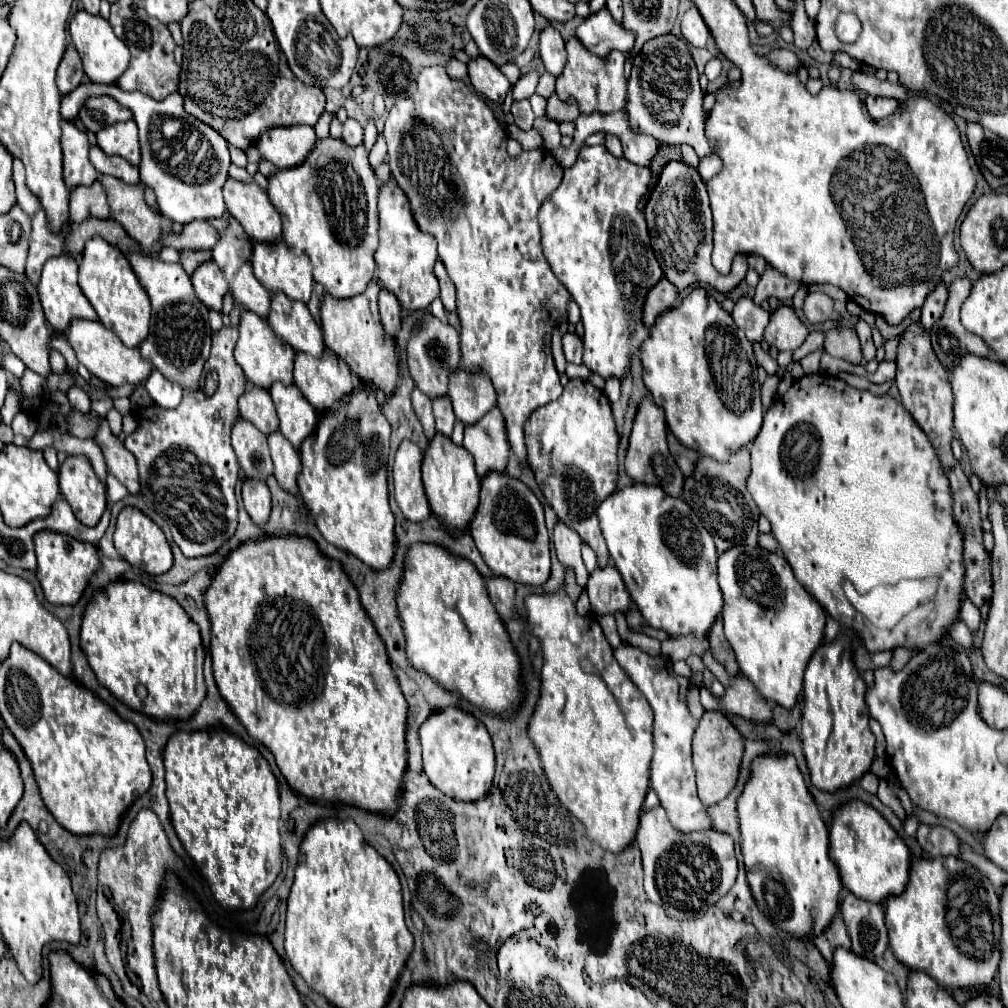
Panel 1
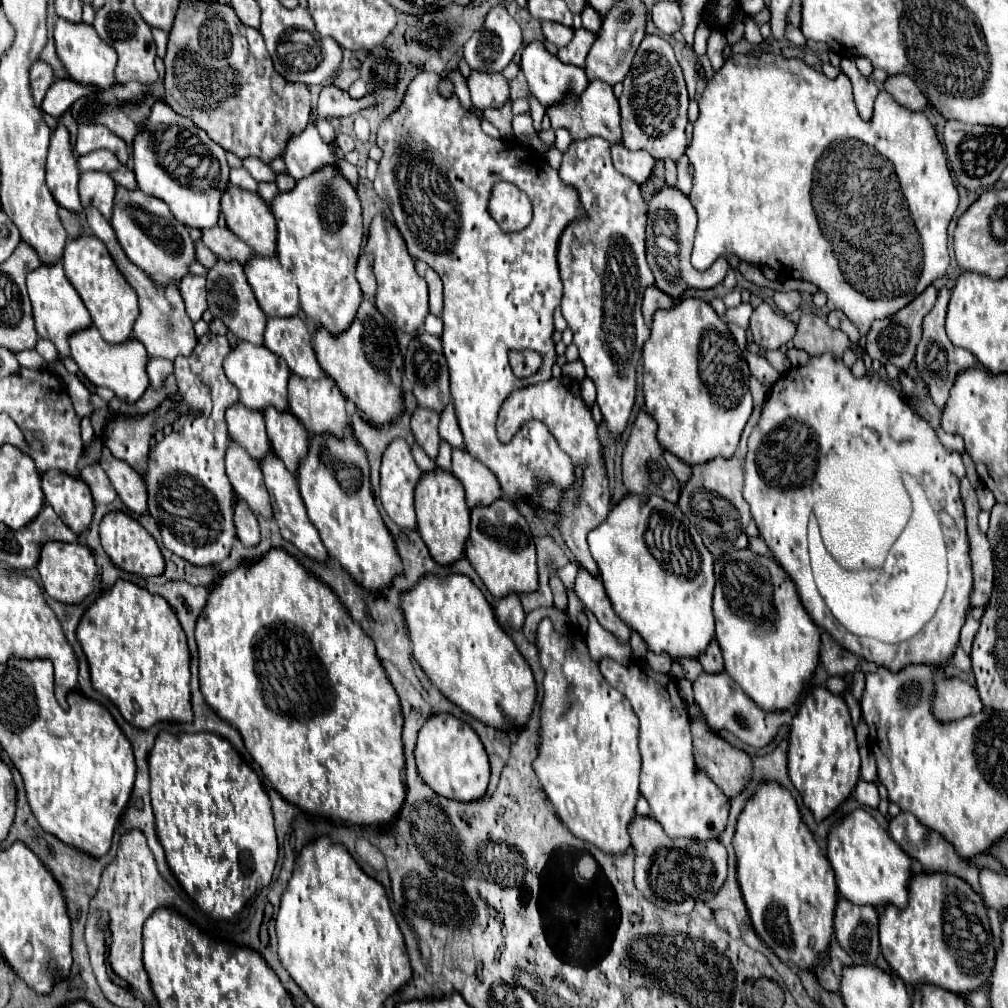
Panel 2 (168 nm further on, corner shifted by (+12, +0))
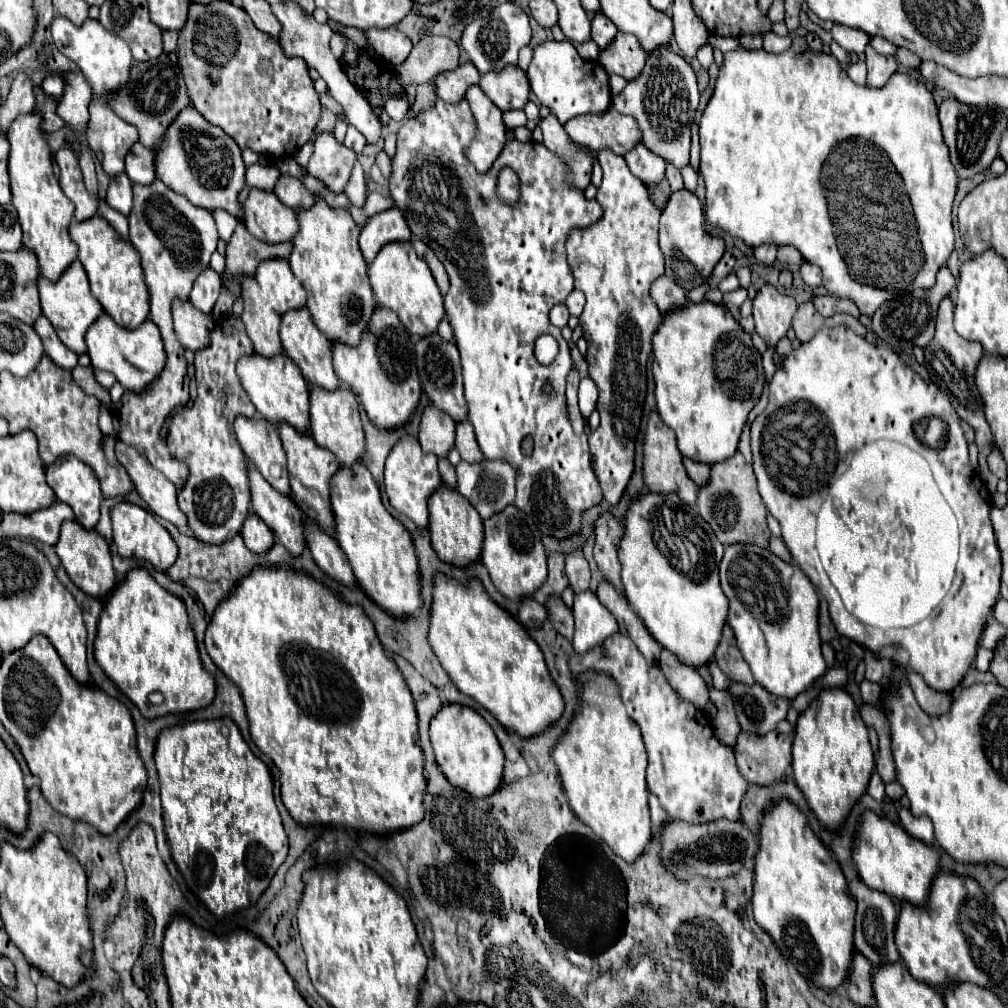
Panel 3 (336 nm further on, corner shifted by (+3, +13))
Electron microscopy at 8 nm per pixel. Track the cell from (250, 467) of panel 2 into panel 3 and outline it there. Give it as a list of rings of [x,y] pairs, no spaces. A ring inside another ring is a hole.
[[[249,465],[249,481],[253,513],[263,519],[291,555],[301,555],[305,549],[305,521],[299,507],[295,507],[287,495],[279,495],[267,481],[263,481],[263,475],[259,475],[253,465]]]

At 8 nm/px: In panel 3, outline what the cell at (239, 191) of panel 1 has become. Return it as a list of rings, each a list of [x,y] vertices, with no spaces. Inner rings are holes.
[[[253,187],[243,203],[243,211],[245,229],[259,241],[285,243],[291,241],[299,231],[295,209],[283,205],[273,191]]]

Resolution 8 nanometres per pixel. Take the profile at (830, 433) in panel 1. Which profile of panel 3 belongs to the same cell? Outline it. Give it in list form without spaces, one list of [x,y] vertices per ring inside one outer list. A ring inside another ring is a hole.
[[[823,327],[823,329],[815,331],[813,339],[795,347],[787,355],[787,359],[781,363],[781,367],[775,371],[773,379],[769,381],[769,403],[767,403],[765,411],[751,425],[753,469],[755,469],[755,475],[757,475],[759,493],[763,497],[763,503],[767,505],[769,513],[773,517],[777,517],[777,521],[781,523],[783,541],[793,555],[793,563],[799,565],[799,569],[811,579],[815,589],[827,599],[829,615],[831,615],[831,621],[833,621],[835,629],[841,635],[849,637],[851,641],[855,641],[855,643],[863,645],[865,649],[873,651],[877,659],[889,659],[899,667],[911,667],[913,671],[923,675],[923,679],[927,681],[927,685],[933,691],[939,691],[939,693],[951,693],[963,681],[967,671],[971,669],[971,665],[975,661],[977,647],[979,647],[979,637],[981,637],[981,633],[987,625],[987,619],[989,619],[989,615],[991,615],[991,611],[993,611],[993,607],[999,599],[999,583],[1001,583],[1001,555],[999,555],[999,549],[997,549],[997,541],[995,541],[995,533],[993,533],[993,525],[991,525],[991,517],[989,517],[989,511],[991,511],[989,491],[987,491],[983,481],[979,483],[979,487],[975,487],[975,469],[969,463],[967,441],[963,437],[959,421],[961,421],[959,415],[955,415],[955,409],[945,399],[945,395],[937,389],[935,381],[927,383],[897,353],[893,353],[887,347],[867,343],[863,337],[859,337],[857,333],[853,333],[847,327]],[[925,417],[941,417],[947,423],[947,437],[945,437],[945,445],[941,449],[931,449],[915,437],[913,425],[919,423]],[[928,461],[933,463],[933,474]],[[797,469],[803,469],[809,475],[797,475]],[[831,473],[833,474],[831,475]],[[911,473],[913,473],[913,477],[911,477]],[[933,475],[938,477],[938,487],[937,479],[934,479]],[[939,487],[941,487],[941,490]],[[954,581],[955,583],[953,583]],[[949,587],[951,587],[951,591],[949,591]],[[919,621],[923,621],[923,623],[919,623]],[[911,625],[915,625],[915,627],[911,627]],[[877,627],[881,627],[881,629],[877,629]],[[891,627],[905,627],[905,629],[891,629]],[[883,629],[887,629],[887,631],[883,631]]]

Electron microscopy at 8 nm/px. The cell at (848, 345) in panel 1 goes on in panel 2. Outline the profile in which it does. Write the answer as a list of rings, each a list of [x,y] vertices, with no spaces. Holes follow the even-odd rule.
[[[802,314],[798,322],[798,332],[794,338],[796,348],[806,350],[810,356],[820,356],[822,352],[832,352],[836,358],[842,358],[848,348],[848,338],[842,332],[832,330],[826,320],[814,314]]]

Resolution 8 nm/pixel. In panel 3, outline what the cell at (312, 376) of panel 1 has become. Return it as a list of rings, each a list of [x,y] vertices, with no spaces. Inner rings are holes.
[[[311,387],[311,437],[325,449],[329,449],[343,467],[351,467],[355,461],[363,459],[365,435],[357,411],[357,397],[349,389],[323,391],[321,387]]]

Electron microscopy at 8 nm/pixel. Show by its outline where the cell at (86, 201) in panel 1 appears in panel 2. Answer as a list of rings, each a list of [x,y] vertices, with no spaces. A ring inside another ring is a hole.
[[[82,172],[80,176],[80,202],[82,208],[98,208],[110,220],[114,200],[114,180],[104,172]]]

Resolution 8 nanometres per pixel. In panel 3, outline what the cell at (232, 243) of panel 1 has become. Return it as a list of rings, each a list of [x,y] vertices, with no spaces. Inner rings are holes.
[[[255,277],[243,281],[241,297],[245,301],[241,319],[247,327],[247,335],[255,347],[255,353],[259,353],[263,357],[275,357],[275,355],[283,353],[281,339],[279,339],[281,317],[275,313],[267,313],[265,303],[259,295],[259,285],[257,285]]]

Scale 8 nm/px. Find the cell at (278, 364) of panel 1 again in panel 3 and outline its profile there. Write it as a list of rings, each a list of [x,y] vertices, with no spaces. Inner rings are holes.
[[[257,353],[241,357],[237,363],[237,373],[259,417],[269,421],[271,425],[287,423],[295,427],[295,431],[299,433],[309,431],[309,385],[299,373],[299,367],[291,363],[291,359],[285,353],[271,359],[261,357]]]

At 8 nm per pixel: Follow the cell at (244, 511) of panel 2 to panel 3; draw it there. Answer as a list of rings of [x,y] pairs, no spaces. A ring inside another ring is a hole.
[[[257,515],[247,517],[247,521],[243,523],[243,529],[241,529],[241,537],[245,541],[245,547],[249,551],[255,551],[257,555],[263,555],[263,551],[269,551],[275,543],[273,533]]]

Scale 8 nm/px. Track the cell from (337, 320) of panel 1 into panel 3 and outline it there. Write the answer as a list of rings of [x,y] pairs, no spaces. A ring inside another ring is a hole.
[[[375,309],[371,335],[365,333],[359,347],[333,343],[333,367],[337,377],[349,385],[351,393],[359,399],[375,427],[403,427],[411,419],[421,397],[421,383],[415,367],[413,343],[393,311]]]

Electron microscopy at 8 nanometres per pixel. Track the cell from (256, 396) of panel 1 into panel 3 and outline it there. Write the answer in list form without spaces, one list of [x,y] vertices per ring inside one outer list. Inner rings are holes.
[[[237,417],[235,433],[245,459],[257,467],[257,471],[269,481],[273,489],[289,495],[287,459],[279,439],[279,429],[261,417]]]

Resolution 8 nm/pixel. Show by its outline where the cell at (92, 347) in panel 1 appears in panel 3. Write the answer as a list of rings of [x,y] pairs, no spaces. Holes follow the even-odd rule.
[[[103,313],[87,329],[85,341],[89,347],[87,353],[91,357],[91,365],[95,369],[103,369],[103,371],[113,373],[115,379],[127,391],[145,391],[159,377],[159,371],[163,371],[165,361],[167,361],[159,329],[155,327],[155,323],[151,323],[151,319],[147,319],[137,329],[123,329],[107,313]]]

